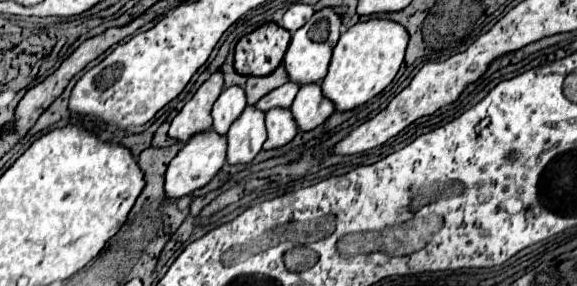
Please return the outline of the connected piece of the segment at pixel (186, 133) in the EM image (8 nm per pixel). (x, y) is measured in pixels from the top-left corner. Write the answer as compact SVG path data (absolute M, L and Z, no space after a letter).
M214 72L208 82L200 86L194 98L172 120L168 136L178 142L188 142L200 132L208 132L212 126L212 106L222 92L222 72Z

